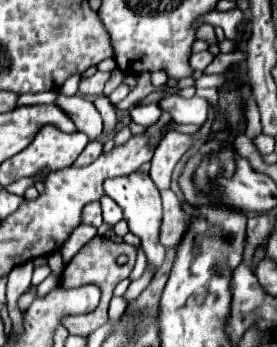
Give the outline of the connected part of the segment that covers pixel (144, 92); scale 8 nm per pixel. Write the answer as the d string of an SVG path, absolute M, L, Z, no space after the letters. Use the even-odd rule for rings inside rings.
M140 73L134 77L136 80L136 86L123 101L116 105L120 110L129 110L132 108L134 102L143 100L149 94L156 91L162 91L167 87L166 85L160 88L153 87L150 82L149 73Z

